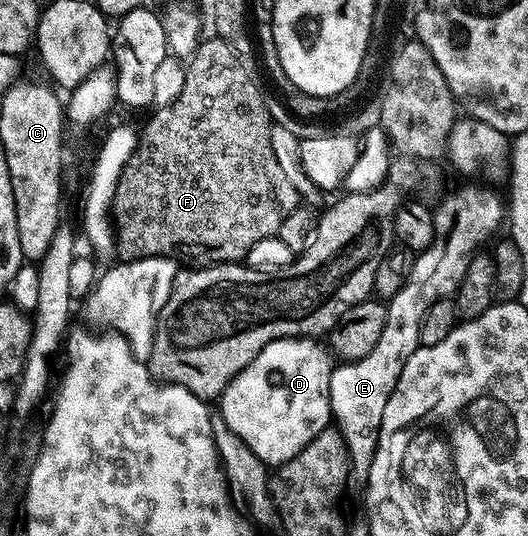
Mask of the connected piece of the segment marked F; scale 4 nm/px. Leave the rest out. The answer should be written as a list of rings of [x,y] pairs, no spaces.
[[[203,38],[190,56],[186,67],[186,80],[170,108],[162,107],[137,132],[138,146],[120,173],[115,196],[112,197],[110,213],[114,227],[114,246],[119,260],[132,259],[172,259],[183,261],[191,259],[194,265],[213,265],[215,263],[236,263],[245,260],[247,253],[256,245],[256,241],[275,238],[277,231],[284,224],[284,219],[300,205],[298,191],[290,180],[288,172],[282,168],[283,160],[273,152],[270,126],[270,111],[266,108],[266,99],[262,96],[263,88],[252,76],[244,71],[232,48],[222,39]]]

